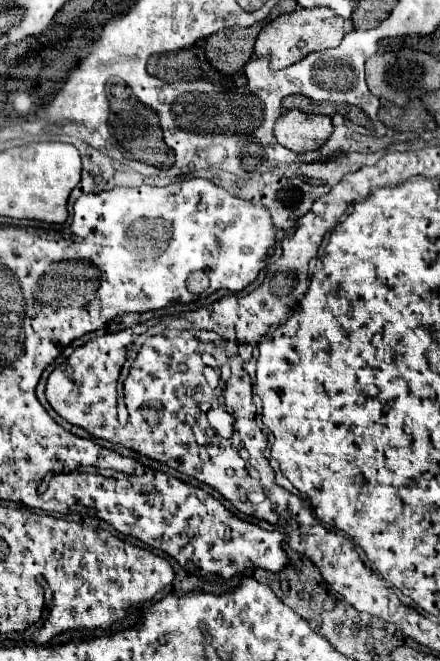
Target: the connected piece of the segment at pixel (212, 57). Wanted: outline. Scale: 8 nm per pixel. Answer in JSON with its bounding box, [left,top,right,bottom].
[206,22,266,74]

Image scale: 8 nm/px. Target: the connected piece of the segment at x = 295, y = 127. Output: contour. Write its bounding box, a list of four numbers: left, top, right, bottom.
[274,110,332,152]

